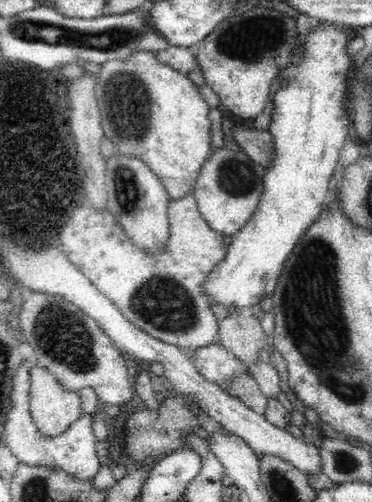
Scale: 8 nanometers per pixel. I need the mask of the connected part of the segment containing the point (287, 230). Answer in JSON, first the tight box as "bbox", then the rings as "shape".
{"bbox":[200,26,350,312],"shape":[[[324,26],[323,28],[314,28],[306,38],[306,55],[302,62],[294,62],[288,74],[286,75],[285,82],[283,82],[282,89],[278,90],[274,95],[274,115],[272,115],[272,123],[270,123],[269,132],[273,142],[275,143],[275,160],[271,163],[271,166],[266,170],[264,174],[264,193],[262,193],[262,199],[258,204],[256,213],[252,216],[252,219],[239,232],[236,232],[230,239],[230,245],[226,247],[226,253],[222,257],[222,261],[218,262],[218,265],[214,265],[214,269],[208,273],[208,277],[204,279],[202,287],[200,287],[200,293],[202,296],[206,296],[208,300],[208,306],[222,306],[229,312],[244,311],[249,312],[249,309],[253,305],[258,305],[264,298],[272,298],[274,290],[277,288],[278,278],[283,270],[286,260],[293,252],[294,247],[303,238],[306,230],[321,216],[321,211],[324,209],[324,205],[328,203],[328,189],[330,177],[336,169],[336,164],[339,159],[340,149],[344,145],[344,140],[348,133],[348,115],[346,114],[346,69],[350,67],[350,58],[346,56],[345,49],[349,42],[348,36],[344,32],[346,28],[335,26]]]}

